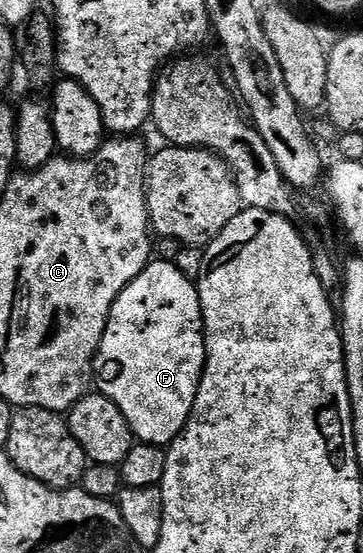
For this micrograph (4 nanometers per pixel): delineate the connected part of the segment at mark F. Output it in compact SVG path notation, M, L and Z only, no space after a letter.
M155 259L153 262L147 264L146 269L116 298L116 302L108 314L108 320L104 326L104 332L98 343L98 348L94 352L92 361L92 384L93 387L94 384L98 387L95 389L101 395L108 397L112 402L116 402L120 414L124 414L124 418L128 422L130 432L133 434L135 441L143 444L169 446L186 429L186 423L190 420L190 411L198 393L198 384L202 380L202 368L206 364L206 337L202 334L202 307L200 306L195 281L189 280L184 274L180 274L178 267L169 259L157 260Z

